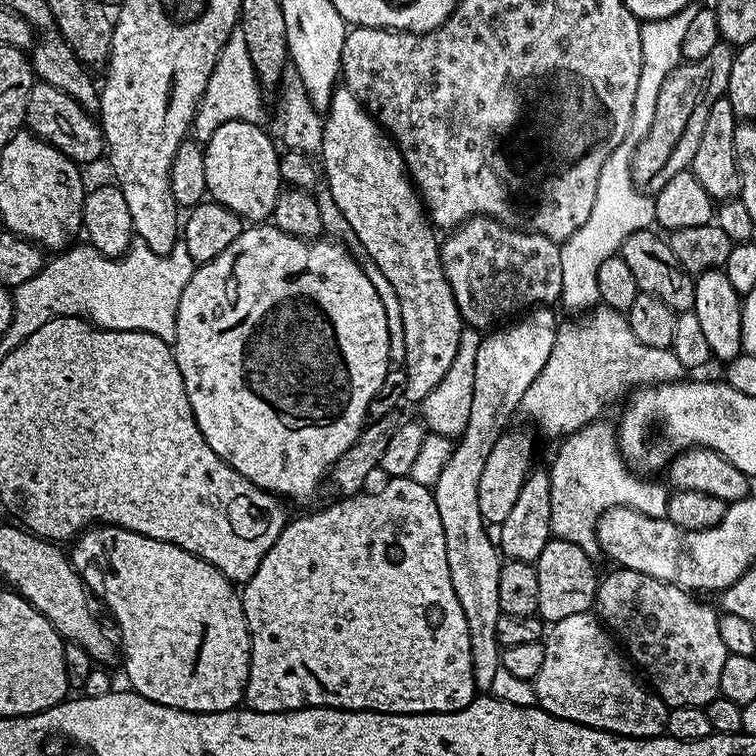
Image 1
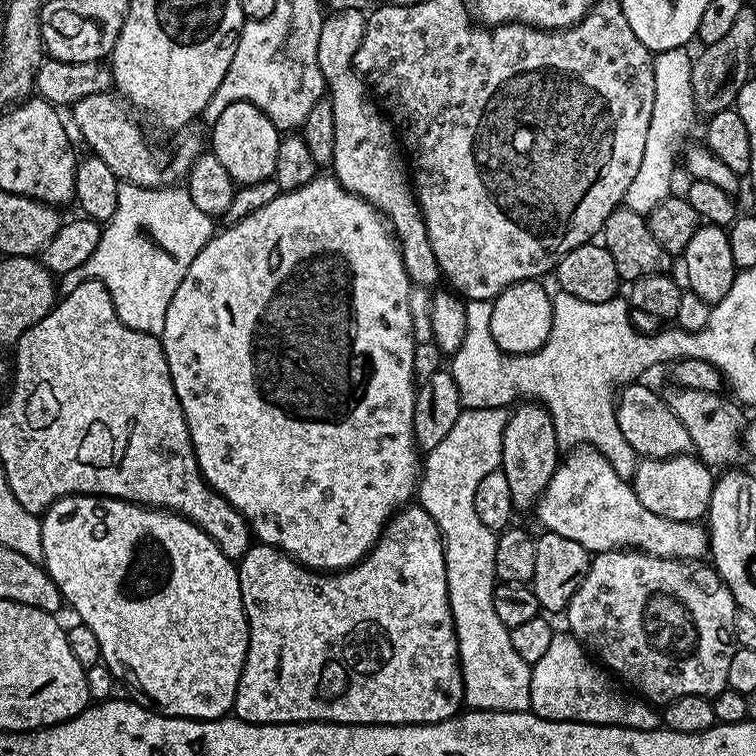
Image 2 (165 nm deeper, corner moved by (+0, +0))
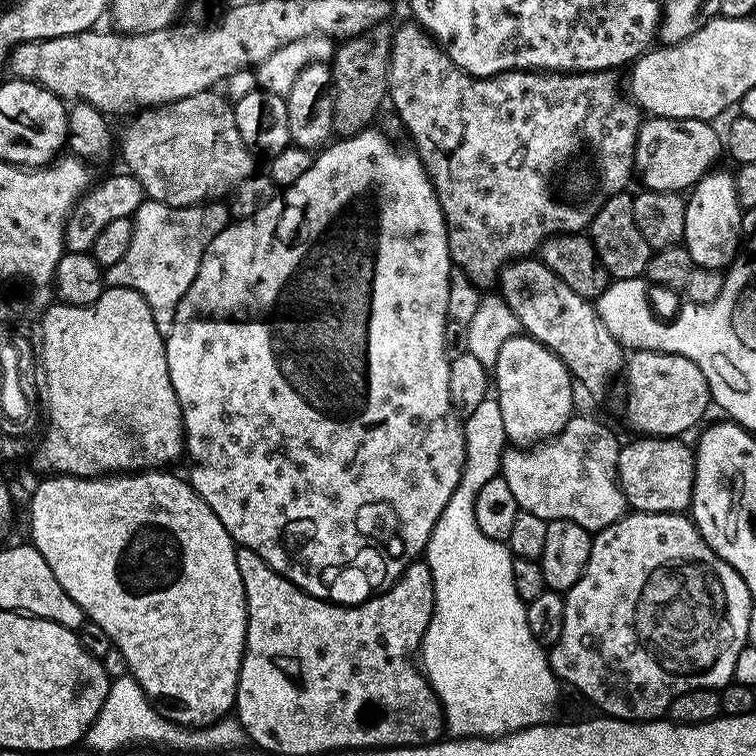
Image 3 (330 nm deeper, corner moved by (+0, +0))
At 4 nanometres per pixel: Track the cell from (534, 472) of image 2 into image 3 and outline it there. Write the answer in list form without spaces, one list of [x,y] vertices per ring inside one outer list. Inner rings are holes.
[[[527,334],[506,338],[498,350],[494,369],[494,399],[502,410],[505,437],[513,445],[531,446],[551,440],[573,415],[574,381],[568,367],[542,342]]]

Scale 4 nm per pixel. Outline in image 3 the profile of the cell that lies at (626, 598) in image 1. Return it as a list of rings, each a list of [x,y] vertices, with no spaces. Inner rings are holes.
[[[629,511],[621,520],[615,520],[592,537],[590,558],[586,562],[586,570],[582,570],[582,578],[574,582],[570,591],[563,593],[566,606],[566,619],[562,621],[562,638],[558,638],[556,645],[548,652],[548,661],[552,673],[557,680],[577,688],[590,703],[603,715],[612,717],[613,720],[635,720],[643,722],[663,717],[668,711],[670,702],[678,694],[695,688],[715,688],[717,690],[725,684],[733,683],[734,661],[748,642],[746,626],[750,623],[750,610],[754,607],[754,598],[742,582],[739,574],[729,566],[725,560],[718,558],[714,550],[702,538],[696,529],[696,523],[691,515],[682,512],[638,512]]]

